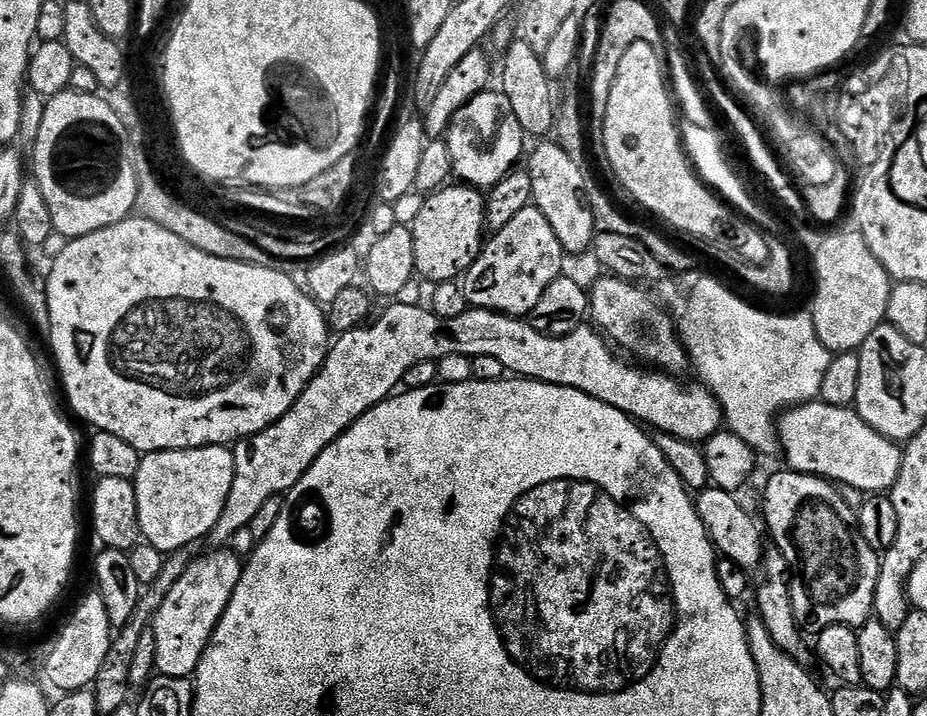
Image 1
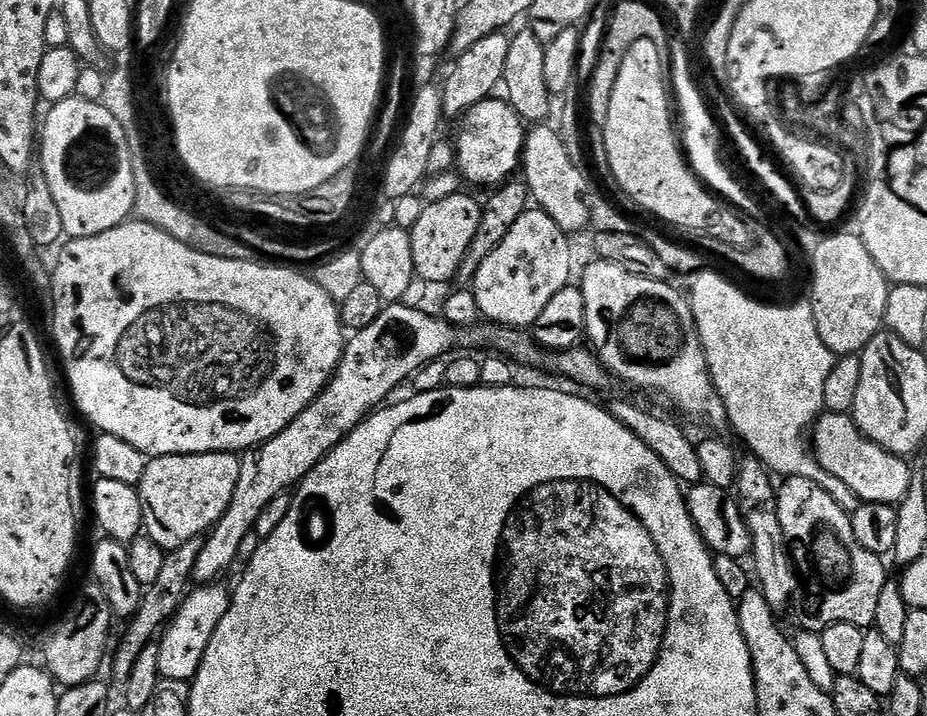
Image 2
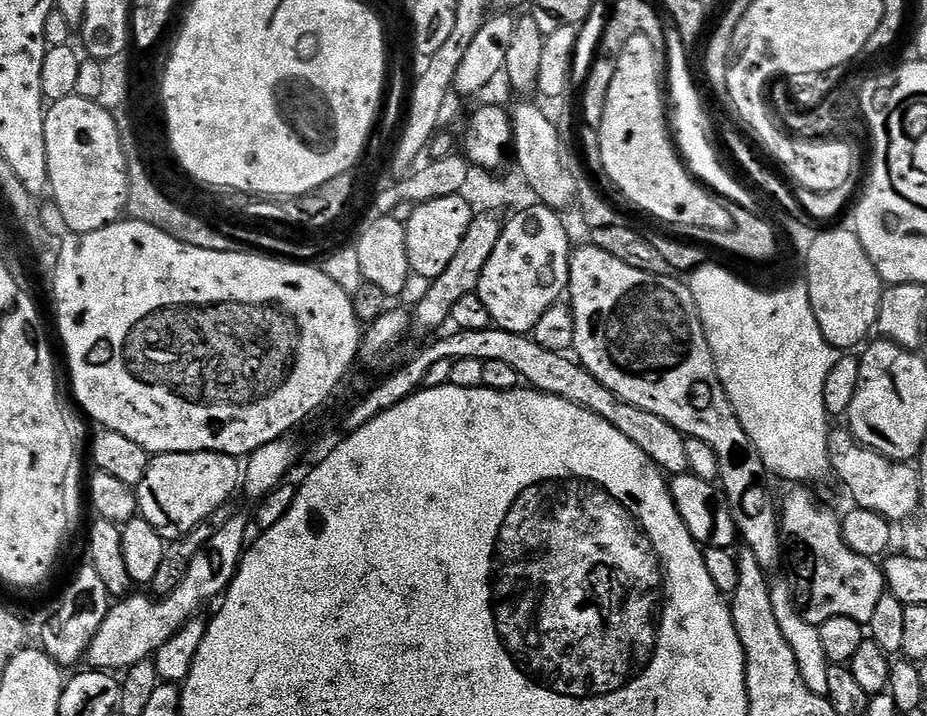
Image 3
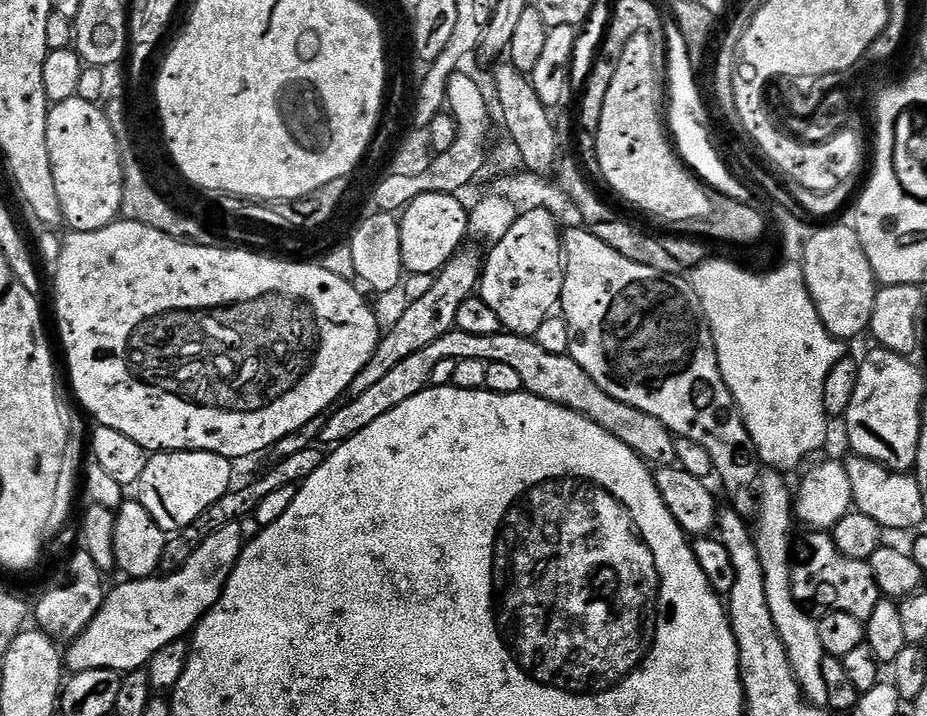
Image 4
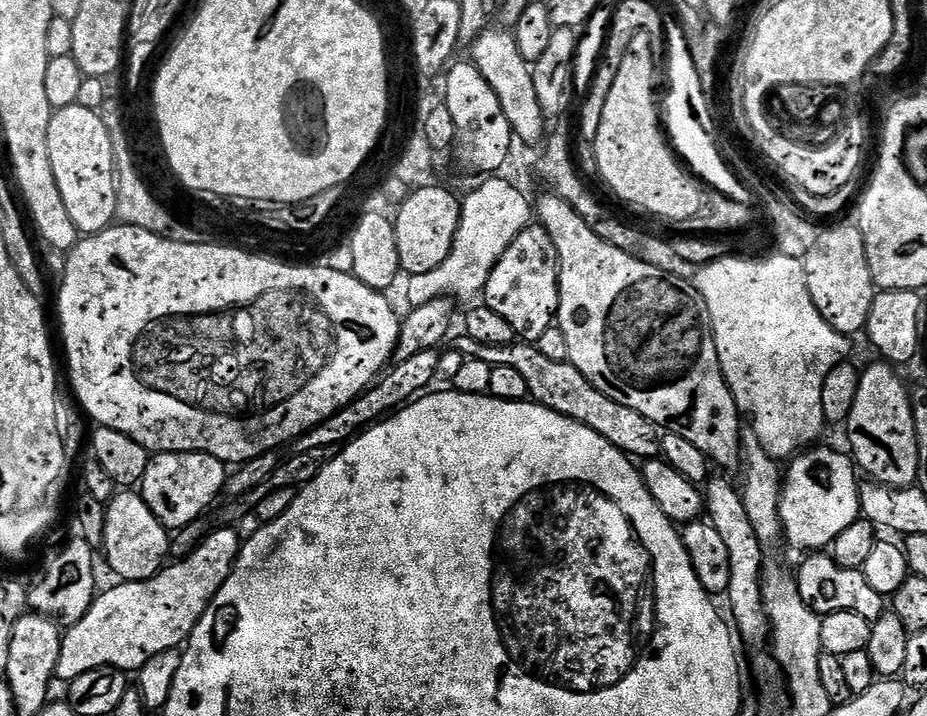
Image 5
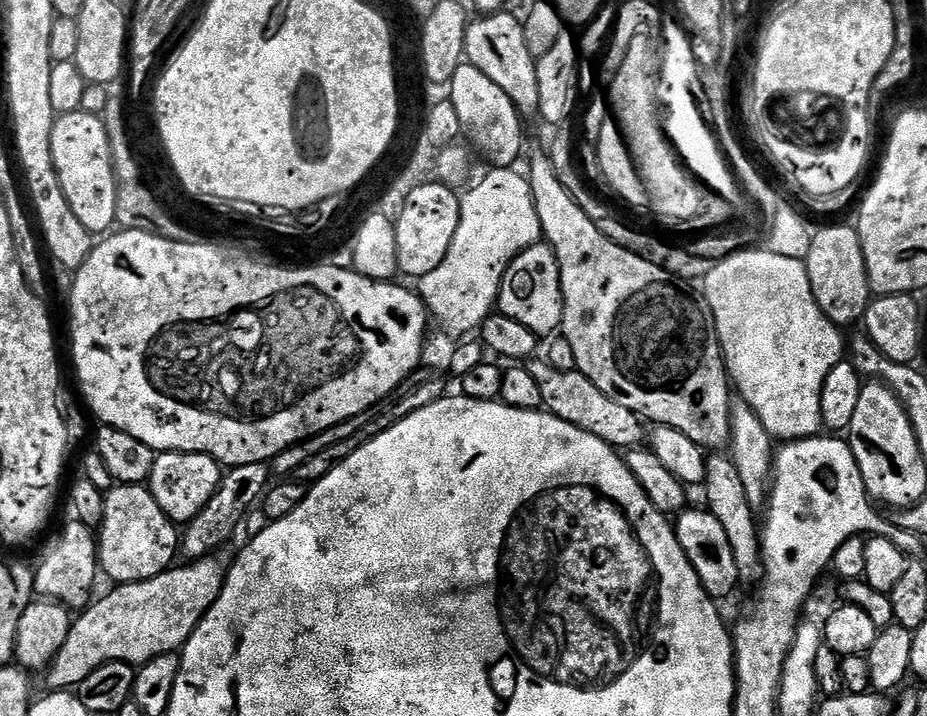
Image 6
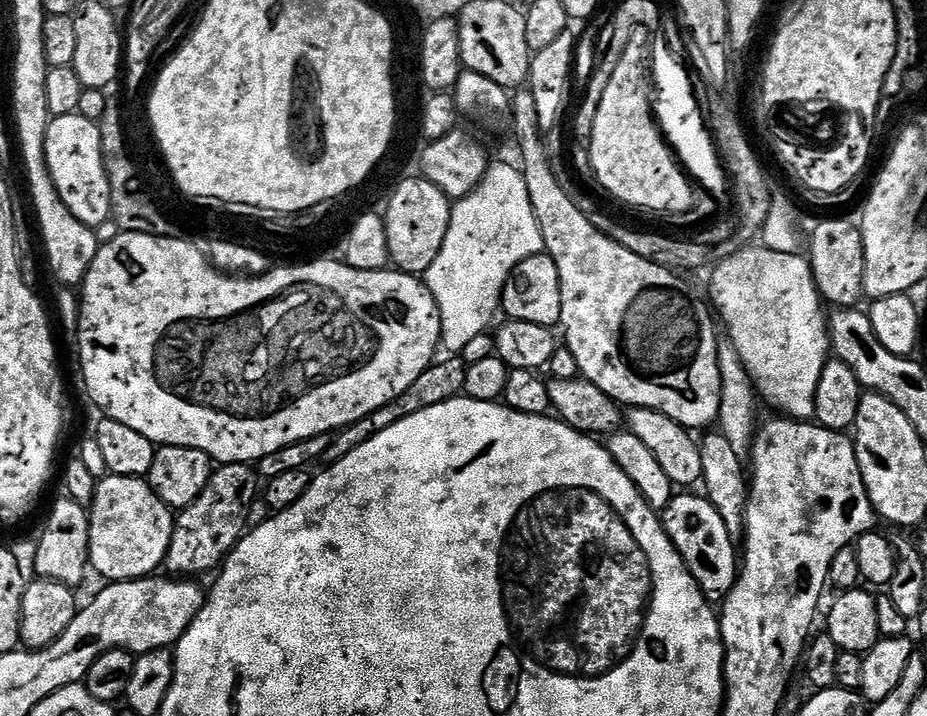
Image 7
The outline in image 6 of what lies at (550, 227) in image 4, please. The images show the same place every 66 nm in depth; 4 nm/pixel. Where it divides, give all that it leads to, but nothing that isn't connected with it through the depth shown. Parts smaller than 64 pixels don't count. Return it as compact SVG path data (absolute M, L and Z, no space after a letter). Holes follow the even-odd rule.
M531 244L515 256L504 272L496 302L499 315L514 318L514 322L522 322L522 326L526 326L526 330L530 330L538 338L548 338L561 331L564 323L564 299L560 285L560 267L549 244Z

